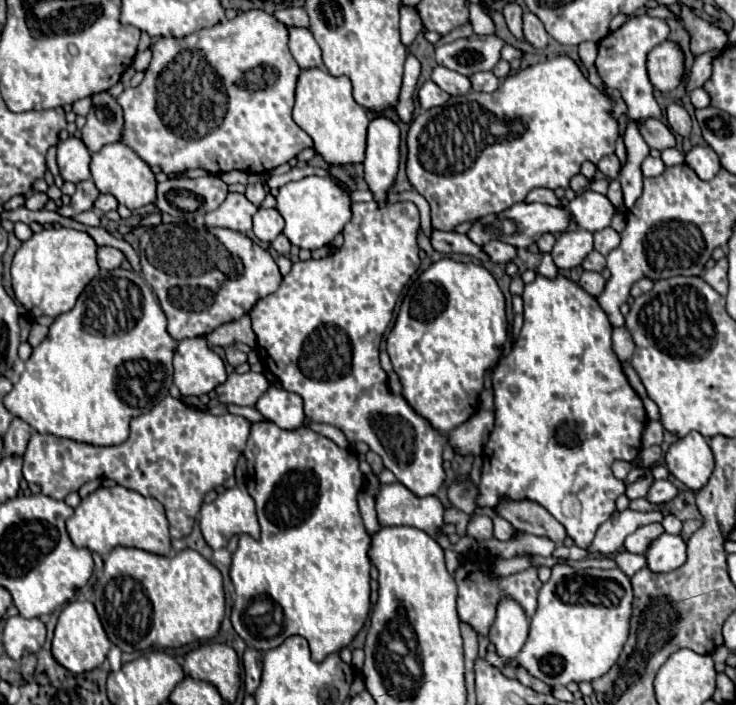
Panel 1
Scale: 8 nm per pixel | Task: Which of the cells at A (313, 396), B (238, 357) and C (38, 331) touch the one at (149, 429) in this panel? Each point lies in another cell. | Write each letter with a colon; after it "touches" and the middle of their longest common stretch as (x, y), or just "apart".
A: apart
B: apart
C: apart

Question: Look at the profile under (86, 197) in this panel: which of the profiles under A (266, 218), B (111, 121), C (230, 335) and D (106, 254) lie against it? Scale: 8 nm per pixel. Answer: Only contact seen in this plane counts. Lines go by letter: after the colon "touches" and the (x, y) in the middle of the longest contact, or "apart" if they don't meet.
A: apart
B: apart
C: apart
D: apart

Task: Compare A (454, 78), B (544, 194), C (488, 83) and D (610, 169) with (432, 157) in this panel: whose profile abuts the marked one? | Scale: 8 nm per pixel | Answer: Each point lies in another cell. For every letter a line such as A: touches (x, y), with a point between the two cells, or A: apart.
A: touches (461, 95)
B: touches (538, 187)
C: touches (490, 91)
D: touches (603, 156)

